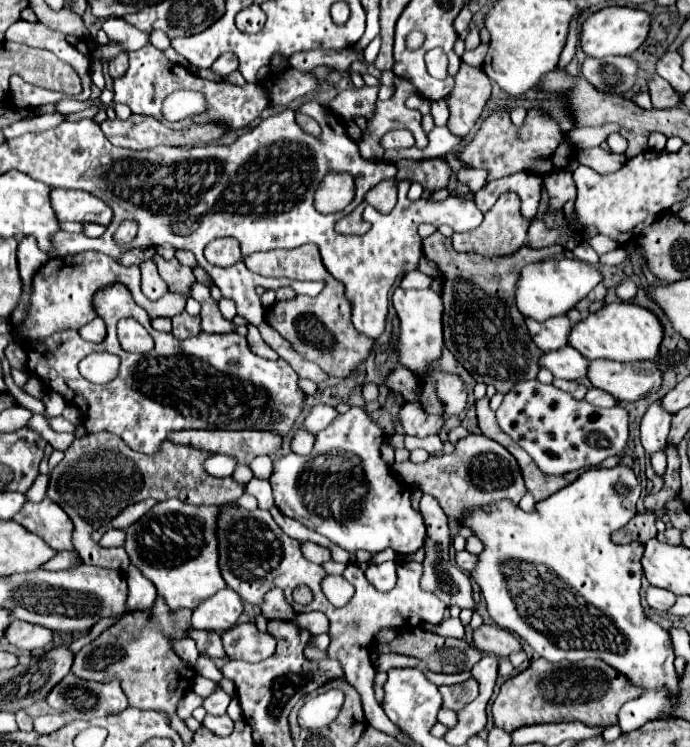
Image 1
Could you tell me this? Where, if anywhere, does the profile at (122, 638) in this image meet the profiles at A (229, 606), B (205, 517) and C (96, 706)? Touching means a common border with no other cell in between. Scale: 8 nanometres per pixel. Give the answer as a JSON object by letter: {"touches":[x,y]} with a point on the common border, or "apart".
{"A":{"touches":[190,619]},"B":{"touches":[170,609]},"C":{"touches":[103,682]}}

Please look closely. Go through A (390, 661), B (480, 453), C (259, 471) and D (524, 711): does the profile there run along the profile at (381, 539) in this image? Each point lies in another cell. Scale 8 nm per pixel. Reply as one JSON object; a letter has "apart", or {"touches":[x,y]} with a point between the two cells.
{"A":"apart","B":{"touches":[398,478]},"C":{"touches":[272,468]},"D":"apart"}

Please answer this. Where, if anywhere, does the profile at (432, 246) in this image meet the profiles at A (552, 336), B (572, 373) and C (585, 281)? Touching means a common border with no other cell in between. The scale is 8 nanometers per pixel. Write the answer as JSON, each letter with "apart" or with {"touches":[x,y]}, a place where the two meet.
{"A":{"touches":[530,337]},"B":{"touches":[538,360]},"C":{"touches":[517,280]}}

